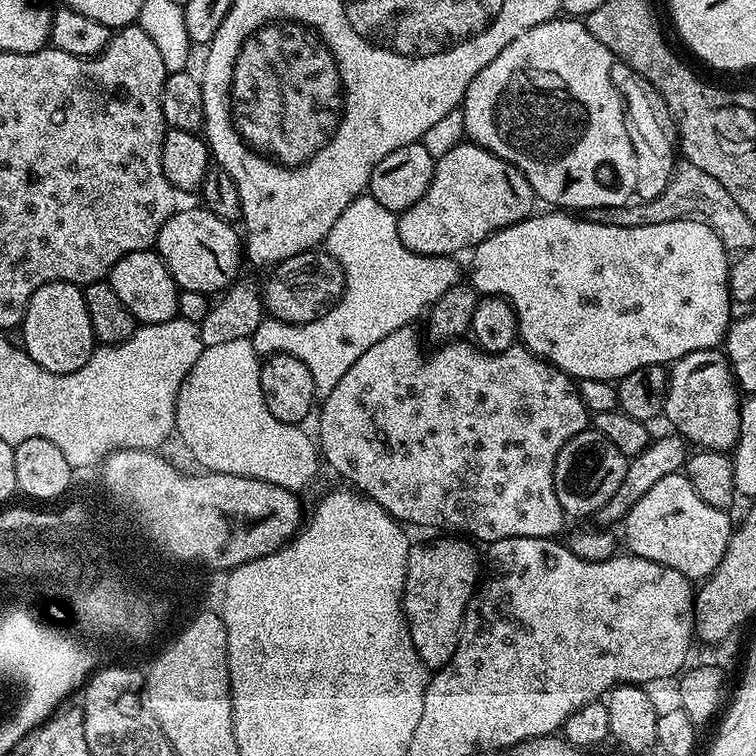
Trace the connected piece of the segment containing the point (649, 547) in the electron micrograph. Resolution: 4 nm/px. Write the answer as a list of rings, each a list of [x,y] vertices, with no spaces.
[[[675,472],[666,478],[662,478],[662,482],[657,482],[648,493],[642,498],[638,498],[638,502],[634,502],[634,506],[628,511],[628,515],[622,521],[622,529],[624,528],[624,536],[622,532],[622,540],[628,543],[627,551],[633,556],[641,556],[650,562],[658,562],[662,566],[670,566],[670,570],[678,570],[678,574],[682,574],[687,580],[693,582],[703,582],[708,579],[708,576],[718,566],[718,562],[722,562],[722,558],[726,554],[726,546],[730,542],[734,531],[734,520],[728,517],[729,513],[723,508],[715,508],[710,506],[710,502],[702,502],[702,498],[698,498],[698,494],[694,494],[694,486],[690,486],[688,477]]]

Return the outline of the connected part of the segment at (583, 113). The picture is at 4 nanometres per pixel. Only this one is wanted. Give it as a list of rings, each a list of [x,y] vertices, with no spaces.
[[[576,18],[547,20],[518,34],[466,90],[462,111],[467,139],[513,164],[545,205],[560,210],[625,207],[636,191],[638,166],[632,168],[636,151],[624,101],[610,78],[613,63],[612,52]]]

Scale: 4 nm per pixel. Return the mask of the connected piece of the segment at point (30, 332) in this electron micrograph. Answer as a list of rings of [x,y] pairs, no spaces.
[[[50,282],[38,286],[26,310],[23,332],[22,348],[38,366],[60,375],[80,370],[94,351],[94,337],[90,314],[86,314],[83,287],[70,282]]]

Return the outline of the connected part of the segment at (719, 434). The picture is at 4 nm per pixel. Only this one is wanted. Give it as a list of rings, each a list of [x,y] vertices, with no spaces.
[[[707,348],[706,350],[698,350],[694,354],[686,354],[681,358],[681,360],[675,361],[671,365],[669,374],[668,374],[668,393],[664,396],[664,410],[663,415],[668,416],[668,420],[673,424],[675,431],[679,435],[683,436],[685,441],[689,445],[695,446],[697,449],[703,450],[709,448],[715,452],[728,452],[729,450],[735,449],[736,439],[740,433],[740,406],[742,403],[741,393],[738,391],[738,385],[736,383],[736,377],[732,375],[732,366],[728,363],[728,357],[725,355],[720,348]]]

